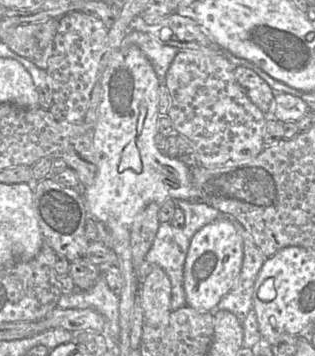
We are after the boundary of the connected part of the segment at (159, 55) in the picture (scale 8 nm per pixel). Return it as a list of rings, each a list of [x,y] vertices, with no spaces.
[[[129,31],[123,45],[136,45],[152,64],[157,79],[161,84],[166,82],[166,74],[175,56],[181,51],[179,48],[160,43],[148,33]]]

